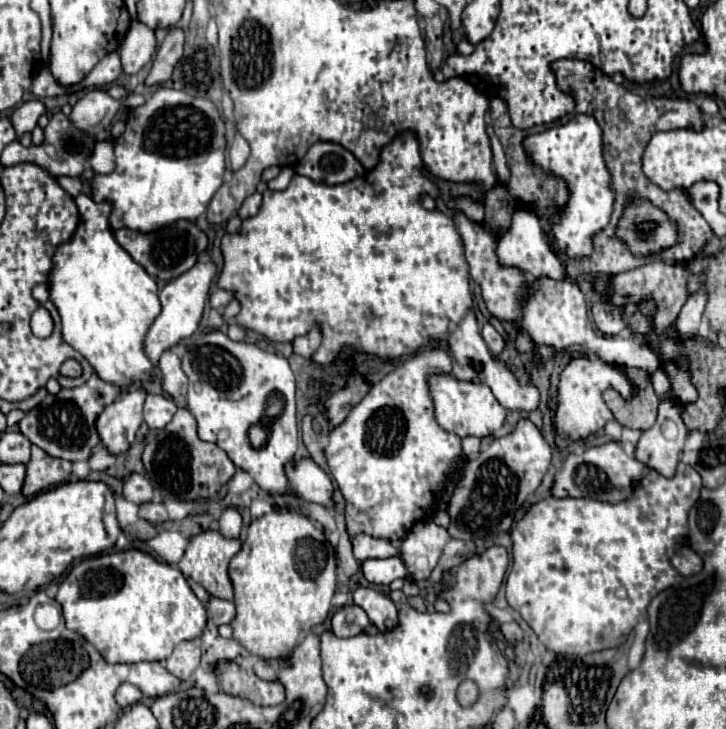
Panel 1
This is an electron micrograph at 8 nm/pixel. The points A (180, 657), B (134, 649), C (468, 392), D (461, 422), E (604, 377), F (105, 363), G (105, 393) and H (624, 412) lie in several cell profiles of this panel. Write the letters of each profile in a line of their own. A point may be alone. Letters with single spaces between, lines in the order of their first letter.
A
B
C D
E
F
G
H

